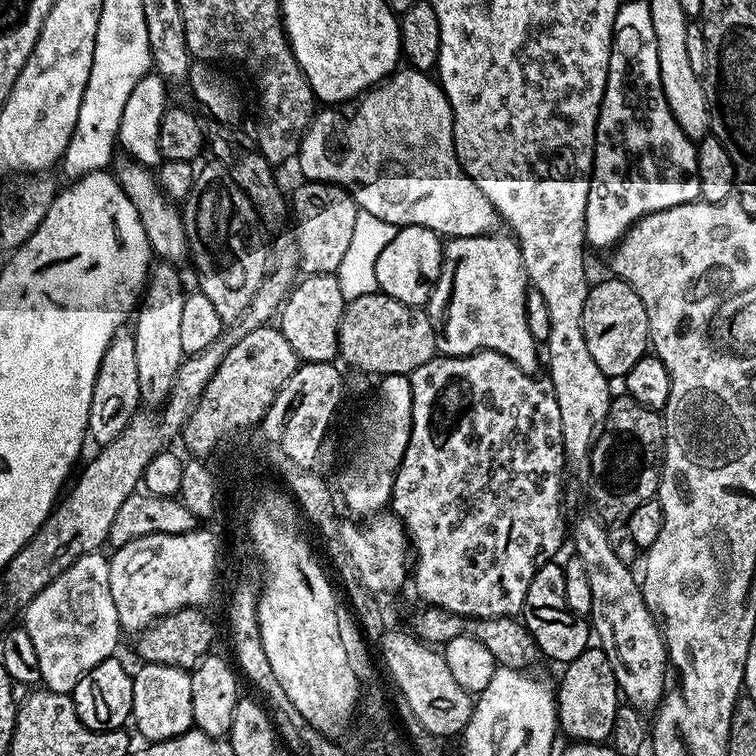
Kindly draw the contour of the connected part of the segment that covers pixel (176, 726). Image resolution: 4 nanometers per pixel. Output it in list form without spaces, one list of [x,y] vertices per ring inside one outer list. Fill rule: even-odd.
[[[144,664],[135,669],[132,681],[132,715],[136,728],[145,736],[145,741],[175,740],[186,732],[193,731],[192,722],[192,677],[185,669],[169,664]]]

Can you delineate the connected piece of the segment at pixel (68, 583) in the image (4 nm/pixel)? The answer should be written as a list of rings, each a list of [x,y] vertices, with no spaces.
[[[103,551],[91,552],[74,566],[70,566],[46,590],[42,590],[29,604],[23,605],[24,620],[22,627],[30,634],[30,642],[34,642],[34,650],[38,653],[38,666],[43,687],[49,692],[70,694],[78,686],[78,682],[94,666],[103,660],[113,659],[116,647],[120,644],[122,629],[118,618],[118,606],[114,606],[114,594],[110,592],[109,557]]]

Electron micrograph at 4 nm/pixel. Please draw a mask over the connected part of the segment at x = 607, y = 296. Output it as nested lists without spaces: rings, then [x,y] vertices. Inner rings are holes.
[[[607,279],[589,287],[586,306],[582,310],[582,330],[586,334],[586,347],[590,349],[594,362],[598,362],[598,370],[602,370],[609,378],[623,378],[630,366],[634,366],[634,362],[638,362],[638,358],[642,358],[650,348],[646,306],[642,306],[642,298],[638,298],[636,291],[625,280]]]

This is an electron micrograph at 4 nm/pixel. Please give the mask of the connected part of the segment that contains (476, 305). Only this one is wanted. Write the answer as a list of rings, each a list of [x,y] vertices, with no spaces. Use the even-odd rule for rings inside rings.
[[[511,235],[457,236],[444,245],[444,269],[440,272],[426,311],[437,336],[436,351],[440,356],[471,356],[473,352],[497,352],[514,362],[523,372],[535,373],[542,356],[536,353],[538,341],[530,334],[526,322],[526,298],[530,291],[528,275],[522,262],[520,246]]]

